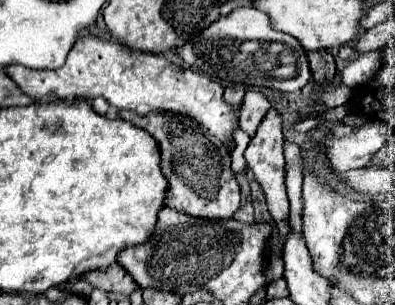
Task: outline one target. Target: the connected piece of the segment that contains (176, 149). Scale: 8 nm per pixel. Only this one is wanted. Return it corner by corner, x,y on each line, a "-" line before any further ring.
121,110
119,118
129,120
131,124
143,128
159,144
161,172
169,182
165,194
165,206
181,210
195,218
233,218
233,214
239,210
239,184
231,170
231,154
229,150
225,150
225,144
219,138
213,138
209,130
205,130
205,126
197,126
197,122
193,122
191,118
181,118
179,114
161,114
161,110
157,110
157,114
145,114
145,116

